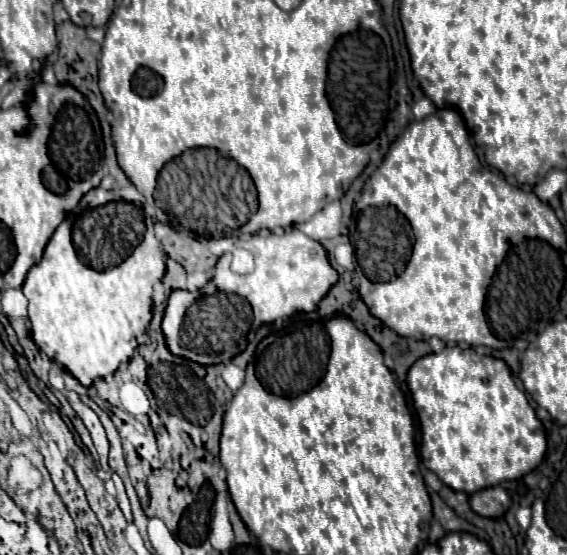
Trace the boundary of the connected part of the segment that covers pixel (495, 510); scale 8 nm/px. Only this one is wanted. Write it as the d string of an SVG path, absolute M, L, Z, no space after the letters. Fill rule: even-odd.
M492 486L492 488L484 488L480 492L470 494L470 506L480 516L502 518L502 514L510 506L510 496L508 496L508 492L504 488ZM502 506L504 506L504 512L502 512Z

